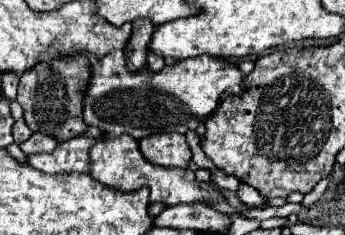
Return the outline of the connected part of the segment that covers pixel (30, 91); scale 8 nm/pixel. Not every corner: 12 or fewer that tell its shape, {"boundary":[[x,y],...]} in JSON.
{"boundary":[[62,55],[26,69],[24,121],[56,141],[82,135],[90,59]]}

